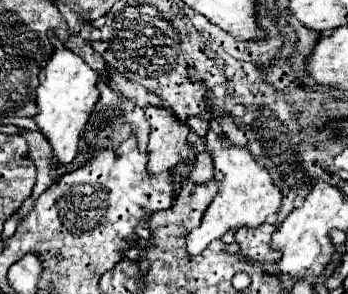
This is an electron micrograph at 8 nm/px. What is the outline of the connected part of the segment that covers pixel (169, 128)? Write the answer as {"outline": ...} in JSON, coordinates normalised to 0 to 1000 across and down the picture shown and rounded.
{"outline":[[[422,357],[417,398],[434,425],[428,459],[428,588],[491,582],[503,561],[532,554],[543,527],[560,527],[555,493],[537,480],[537,452],[549,446],[537,418],[514,412],[514,398],[474,371]]]}

